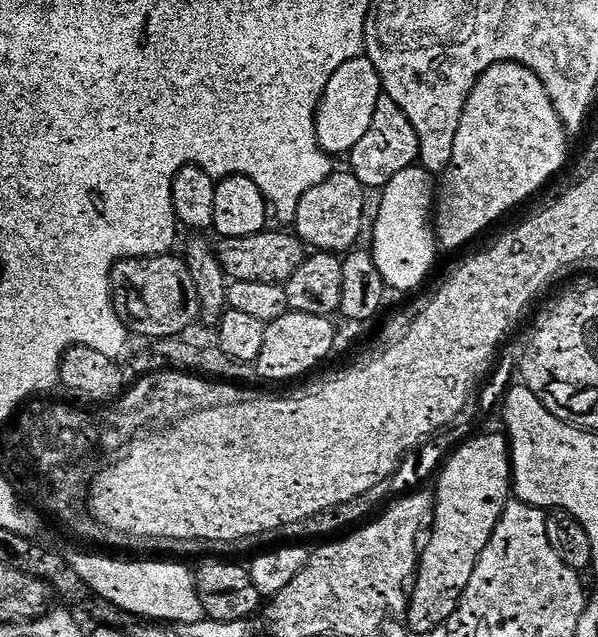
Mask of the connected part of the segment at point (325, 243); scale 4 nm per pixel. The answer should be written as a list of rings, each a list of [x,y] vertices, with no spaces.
[[[350,170],[333,172],[323,183],[311,187],[300,199],[293,224],[296,236],[304,241],[306,246],[318,252],[338,255],[350,252],[360,242],[358,239],[363,229],[365,196],[365,186],[359,183],[358,177]]]

